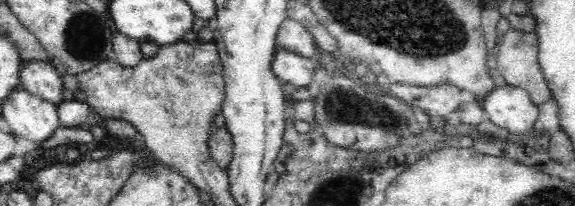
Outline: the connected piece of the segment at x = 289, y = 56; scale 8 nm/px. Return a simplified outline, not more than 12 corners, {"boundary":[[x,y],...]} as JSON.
{"boundary":[[276,49],[272,69],[280,80],[300,88],[314,80],[318,64]]}

